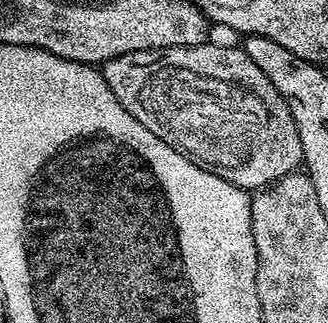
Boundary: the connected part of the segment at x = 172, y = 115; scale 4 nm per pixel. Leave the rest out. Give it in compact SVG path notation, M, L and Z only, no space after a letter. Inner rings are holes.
M207 44L128 52L124 56L116 56L112 60L101 63L100 69L108 88L112 88L112 96L116 96L116 100L120 100L120 104L124 104L124 108L128 108L128 112L132 112L132 116L136 116L136 120L140 120L140 124L144 124L144 128L148 128L148 132L152 132L152 136L160 136L160 140L164 140L164 144L168 144L174 150L179 150L185 158L192 160L192 164L228 180L241 190L257 192L274 182L279 182L284 175L295 173L303 165L300 132L296 132L296 120L292 120L292 112L288 108L284 96L280 96L280 92L276 92L276 88L272 88L272 80L268 80L268 76L264 76L264 72L260 72L260 68L256 68L256 64L252 64L245 49L238 47L237 50L234 46Z

